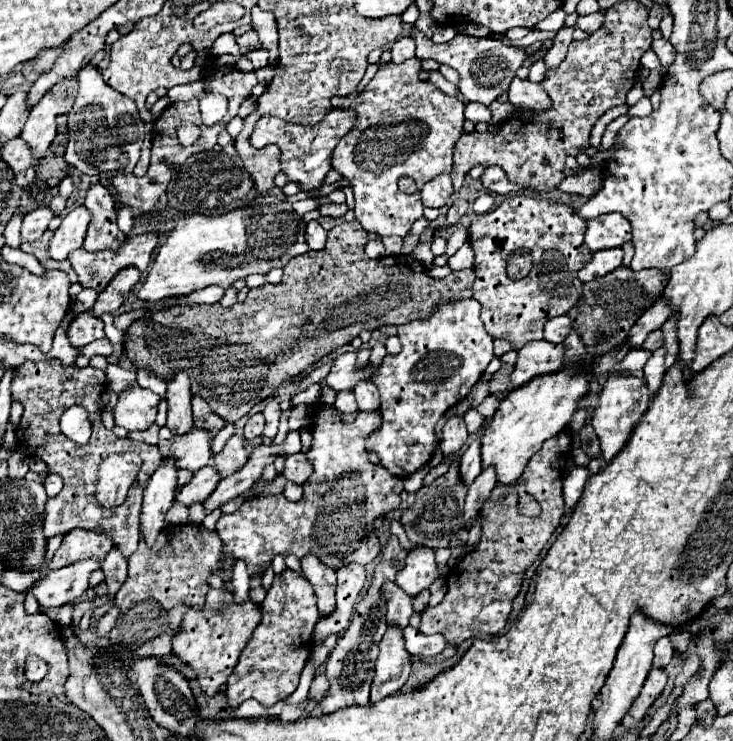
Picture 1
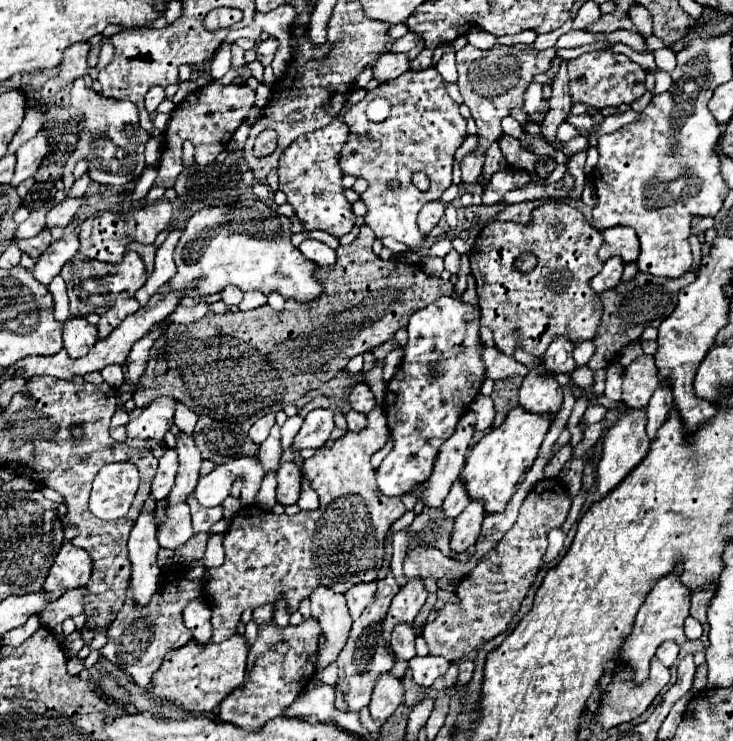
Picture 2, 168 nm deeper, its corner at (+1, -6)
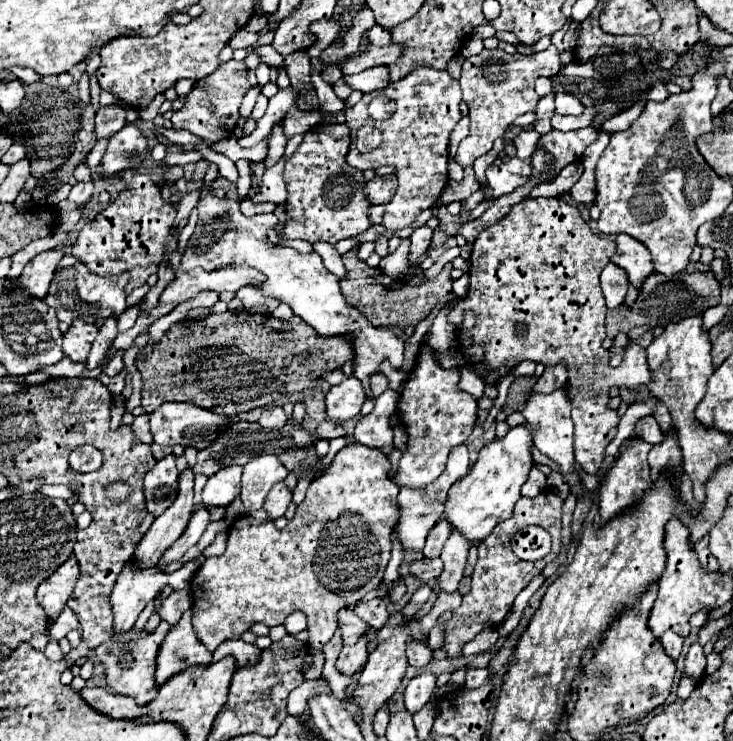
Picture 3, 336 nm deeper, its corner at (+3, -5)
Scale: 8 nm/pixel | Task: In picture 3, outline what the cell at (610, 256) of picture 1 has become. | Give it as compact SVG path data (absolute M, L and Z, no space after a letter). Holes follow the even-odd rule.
M610 262L600 274L600 286L606 298L606 306L616 308L618 304L624 302L624 296L628 290L628 276L620 266Z

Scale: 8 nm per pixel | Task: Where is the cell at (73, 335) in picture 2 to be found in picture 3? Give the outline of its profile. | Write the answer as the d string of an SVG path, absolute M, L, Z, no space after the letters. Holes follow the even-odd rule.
M74 320L68 328L68 332L64 334L64 344L62 344L64 354L74 362L84 362L90 352L90 346L96 338L96 332L98 332L96 324L88 324L84 320Z

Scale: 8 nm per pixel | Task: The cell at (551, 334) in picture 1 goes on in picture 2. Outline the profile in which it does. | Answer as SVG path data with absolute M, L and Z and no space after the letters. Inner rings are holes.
M554 339L552 345L548 347L546 355L542 357L542 363L546 367L546 371L550 373L572 373L578 365L572 357L574 345L570 345L570 341L562 339Z

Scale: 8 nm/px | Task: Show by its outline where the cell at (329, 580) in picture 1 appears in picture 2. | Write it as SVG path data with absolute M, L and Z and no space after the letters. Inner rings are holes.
M316 589L310 595L312 617L320 623L326 643L318 649L316 669L322 671L332 661L336 661L338 653L344 649L348 641L348 633L352 627L352 617L346 607L344 595L334 593L332 589Z

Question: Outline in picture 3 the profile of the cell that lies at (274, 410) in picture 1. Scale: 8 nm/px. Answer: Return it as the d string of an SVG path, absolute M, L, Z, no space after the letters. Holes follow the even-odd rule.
M262 454L262 456L256 456L252 458L246 466L244 466L244 474L242 474L242 504L246 510L260 510L264 506L264 498L266 494L270 492L270 488L278 482L278 480L284 480L288 474L288 470L284 468L284 464L278 460L278 456L274 454Z

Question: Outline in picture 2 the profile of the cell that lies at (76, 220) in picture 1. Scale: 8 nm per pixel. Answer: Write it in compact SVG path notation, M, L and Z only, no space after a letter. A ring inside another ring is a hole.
M68 233L66 237L54 241L54 243L38 257L38 261L36 261L34 269L32 269L32 275L34 275L40 283L48 285L48 283L60 273L62 265L64 265L66 261L70 261L76 253L78 253L78 237L76 237L76 233Z

